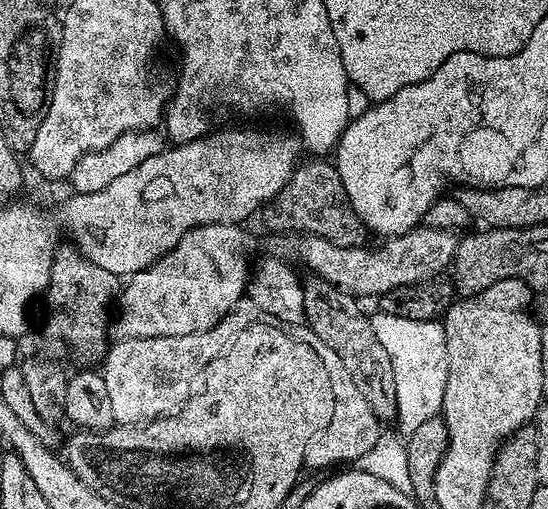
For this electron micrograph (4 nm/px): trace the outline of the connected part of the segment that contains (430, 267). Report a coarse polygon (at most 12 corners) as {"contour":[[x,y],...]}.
{"contour":[[417,226],[349,248],[297,237],[298,256],[355,298],[445,273],[459,237]]}

